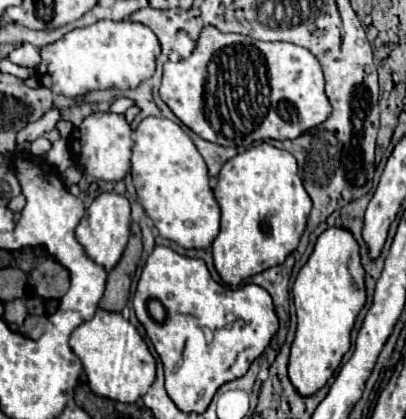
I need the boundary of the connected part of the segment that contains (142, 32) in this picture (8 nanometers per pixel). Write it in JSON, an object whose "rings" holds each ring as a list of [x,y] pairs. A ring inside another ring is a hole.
{"rings":[[[102,19],[44,45],[40,55],[42,63],[36,69],[40,83],[58,95],[80,97],[92,89],[134,89],[144,79],[150,79],[156,69],[156,57],[160,55],[160,43],[154,31],[142,23]]]}

